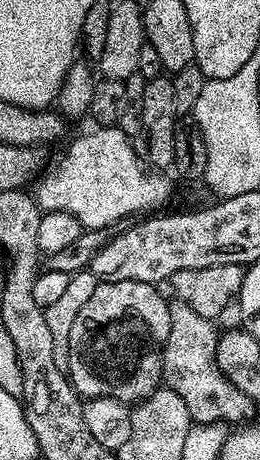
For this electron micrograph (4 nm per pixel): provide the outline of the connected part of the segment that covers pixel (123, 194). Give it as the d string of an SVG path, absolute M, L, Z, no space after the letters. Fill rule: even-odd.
M120 125L97 126L93 128L90 134L85 134L82 138L75 139L66 148L65 155L49 171L46 169L36 179L36 182L38 181L37 187L32 188L31 194L36 199L37 205L41 207L42 211L58 210L59 212L67 212L71 216L75 216L75 220L79 220L82 228L98 230L104 226L117 224L120 218L129 218L132 214L141 216L146 212L153 212L161 208L156 208L156 206L163 205L172 196L172 184L161 175L164 173L150 172L147 169L139 150L139 155L137 155L136 148L129 143L128 136L121 129Z

